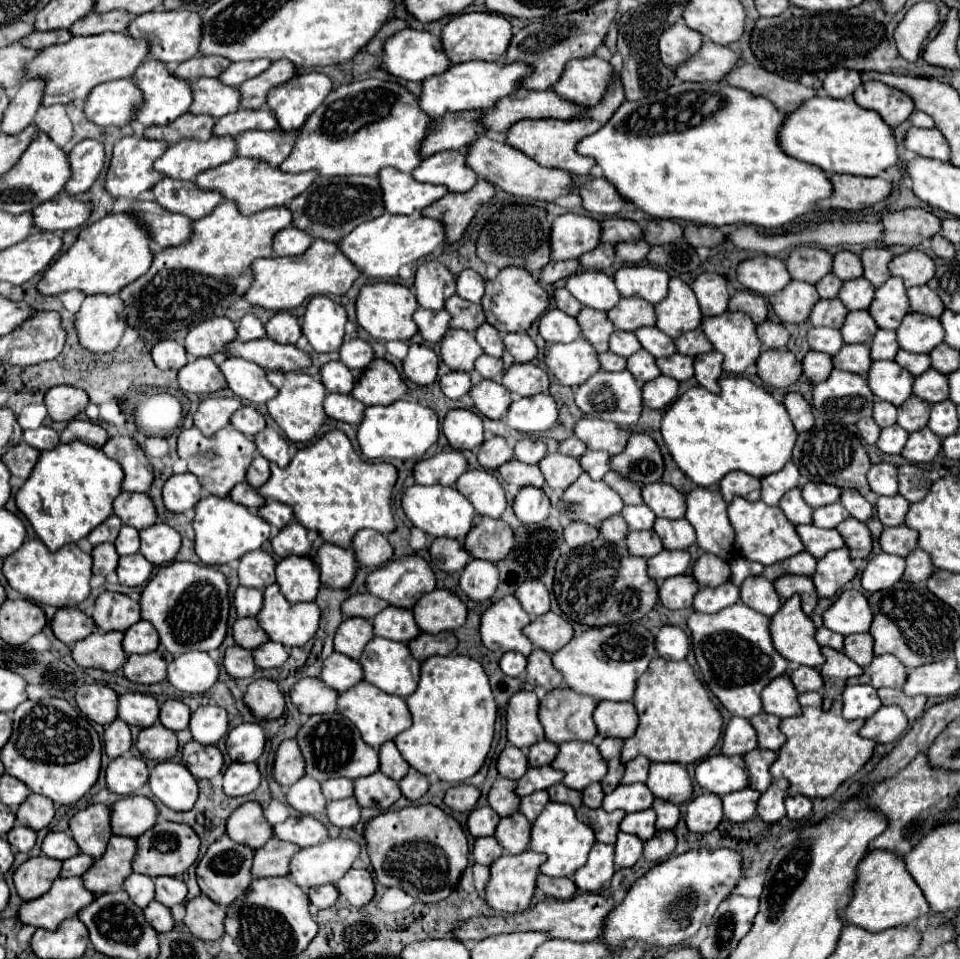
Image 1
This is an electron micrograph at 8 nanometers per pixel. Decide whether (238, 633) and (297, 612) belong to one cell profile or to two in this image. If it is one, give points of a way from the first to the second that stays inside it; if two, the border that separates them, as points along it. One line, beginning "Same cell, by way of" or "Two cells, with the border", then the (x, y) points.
Two cells, with the border (256, 618), (258, 620), (258, 623), (260, 624), (260, 627), (266, 632), (266, 635), (268, 635), (269, 640)

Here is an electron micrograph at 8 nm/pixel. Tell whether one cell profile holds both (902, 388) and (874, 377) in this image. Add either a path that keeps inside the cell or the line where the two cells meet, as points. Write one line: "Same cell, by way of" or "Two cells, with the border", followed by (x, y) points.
Same cell, by way of (884, 383)

